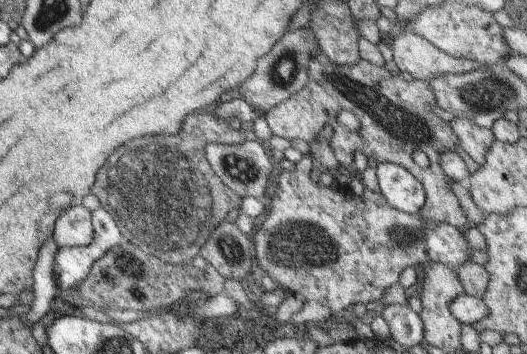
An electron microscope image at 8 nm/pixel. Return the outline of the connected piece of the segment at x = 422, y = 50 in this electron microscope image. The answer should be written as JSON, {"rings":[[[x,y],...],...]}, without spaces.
{"rings":[[[412,30],[397,32],[393,35],[391,46],[395,64],[399,70],[409,73],[413,80],[429,82],[431,79],[447,75],[447,73],[457,74],[461,72],[464,74],[479,67],[487,67],[464,58],[457,60]]]}

